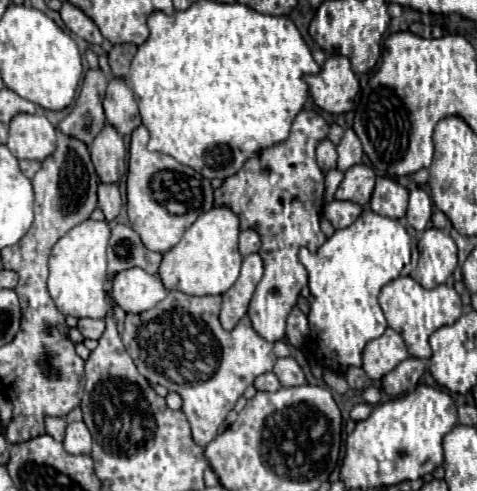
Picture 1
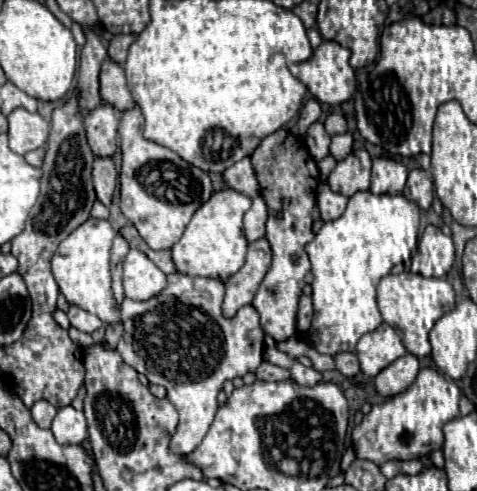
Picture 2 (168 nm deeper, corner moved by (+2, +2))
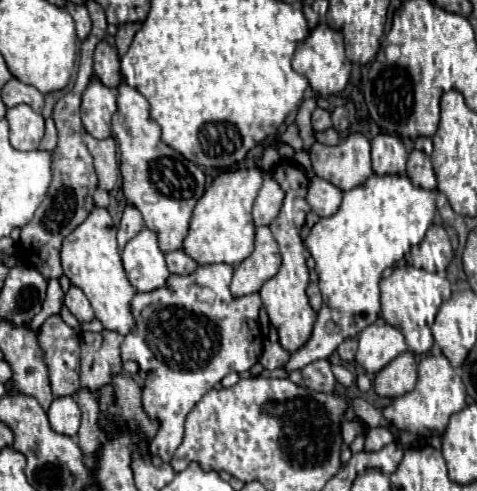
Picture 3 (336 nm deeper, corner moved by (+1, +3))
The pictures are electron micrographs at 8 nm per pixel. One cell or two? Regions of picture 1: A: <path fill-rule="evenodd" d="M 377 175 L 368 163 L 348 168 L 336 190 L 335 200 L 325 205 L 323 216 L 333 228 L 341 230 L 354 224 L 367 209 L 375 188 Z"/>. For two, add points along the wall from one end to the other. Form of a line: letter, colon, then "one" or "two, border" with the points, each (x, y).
A: two, border (335, 200), (354, 201), (362, 209)

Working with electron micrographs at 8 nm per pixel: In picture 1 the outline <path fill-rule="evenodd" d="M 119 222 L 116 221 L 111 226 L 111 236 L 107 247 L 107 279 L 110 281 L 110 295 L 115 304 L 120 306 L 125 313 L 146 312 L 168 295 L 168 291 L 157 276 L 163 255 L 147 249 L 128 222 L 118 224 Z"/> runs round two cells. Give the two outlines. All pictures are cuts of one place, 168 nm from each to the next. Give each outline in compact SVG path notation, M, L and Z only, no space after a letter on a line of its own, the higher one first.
M128 222L111 226L107 247L107 279L112 280L118 272L140 267L149 274L157 275L163 255L149 250L142 244L140 236Z
M140 267L118 272L109 284L111 298L125 313L138 314L151 310L168 295L158 276Z

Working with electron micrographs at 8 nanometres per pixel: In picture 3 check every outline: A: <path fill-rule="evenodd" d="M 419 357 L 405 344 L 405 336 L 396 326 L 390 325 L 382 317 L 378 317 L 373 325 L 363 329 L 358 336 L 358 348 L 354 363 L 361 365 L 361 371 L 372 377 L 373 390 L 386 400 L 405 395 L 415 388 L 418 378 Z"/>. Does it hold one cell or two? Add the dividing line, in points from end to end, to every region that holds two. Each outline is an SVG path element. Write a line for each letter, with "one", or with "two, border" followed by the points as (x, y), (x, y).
A: two, border (407, 350), (395, 356), (373, 377)

